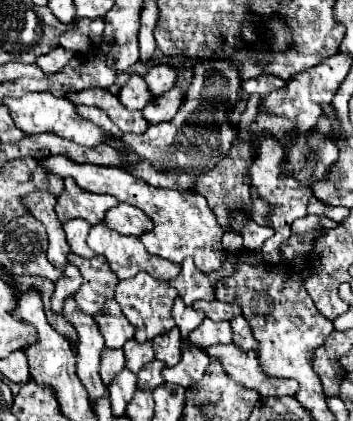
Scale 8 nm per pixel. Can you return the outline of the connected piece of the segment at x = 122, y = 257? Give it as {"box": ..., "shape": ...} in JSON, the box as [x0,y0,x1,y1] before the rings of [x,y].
{"box":[87,223,180,281],"shape":[[[102,223],[91,226],[87,240],[88,246],[98,253],[98,255],[104,255],[110,263],[110,269],[118,275],[118,279],[130,279],[134,277],[136,273],[140,271],[146,271],[150,275],[154,275],[154,279],[160,279],[160,281],[170,281],[172,277],[178,275],[180,271],[180,265],[176,263],[170,263],[158,255],[150,255],[144,247],[142,247],[142,241],[140,237],[126,237],[126,235],[120,235],[116,231],[110,231],[108,227],[104,227]]]}

